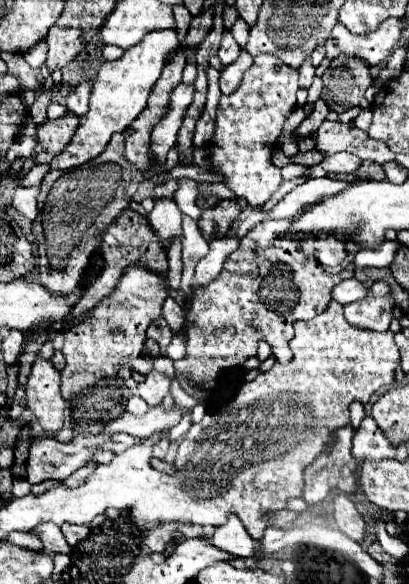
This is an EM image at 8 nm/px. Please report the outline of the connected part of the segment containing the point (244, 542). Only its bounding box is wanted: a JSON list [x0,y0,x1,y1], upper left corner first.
[210,515,262,559]

